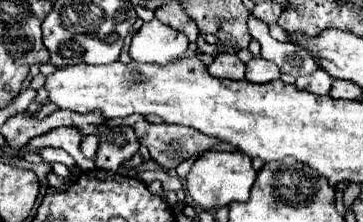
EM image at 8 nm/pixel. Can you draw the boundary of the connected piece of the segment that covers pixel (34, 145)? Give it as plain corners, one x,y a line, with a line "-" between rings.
59,127
55,131
47,131
45,135
39,135
37,139
31,139
25,147
27,151
39,151
43,147
61,147
65,149
73,159
82,172
86,173
96,169
94,160
85,159
83,153
79,151
79,143
83,141
83,135
79,135
79,131
75,131
75,127

